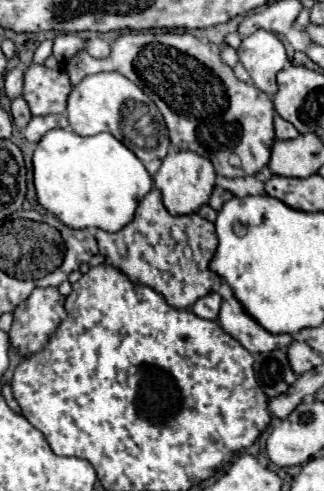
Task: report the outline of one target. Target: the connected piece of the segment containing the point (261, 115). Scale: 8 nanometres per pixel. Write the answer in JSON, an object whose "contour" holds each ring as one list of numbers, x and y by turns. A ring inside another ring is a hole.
{"contour":[[124,32,114,40,108,58,96,60,80,50,64,62,64,70,72,86,96,72,120,72,132,80,164,116,172,148,192,150,208,158,220,176,252,176,270,160,274,102,258,88,238,80,234,70,220,60,216,44,202,42,190,32],[232,154,242,162,238,168,230,164]]}

